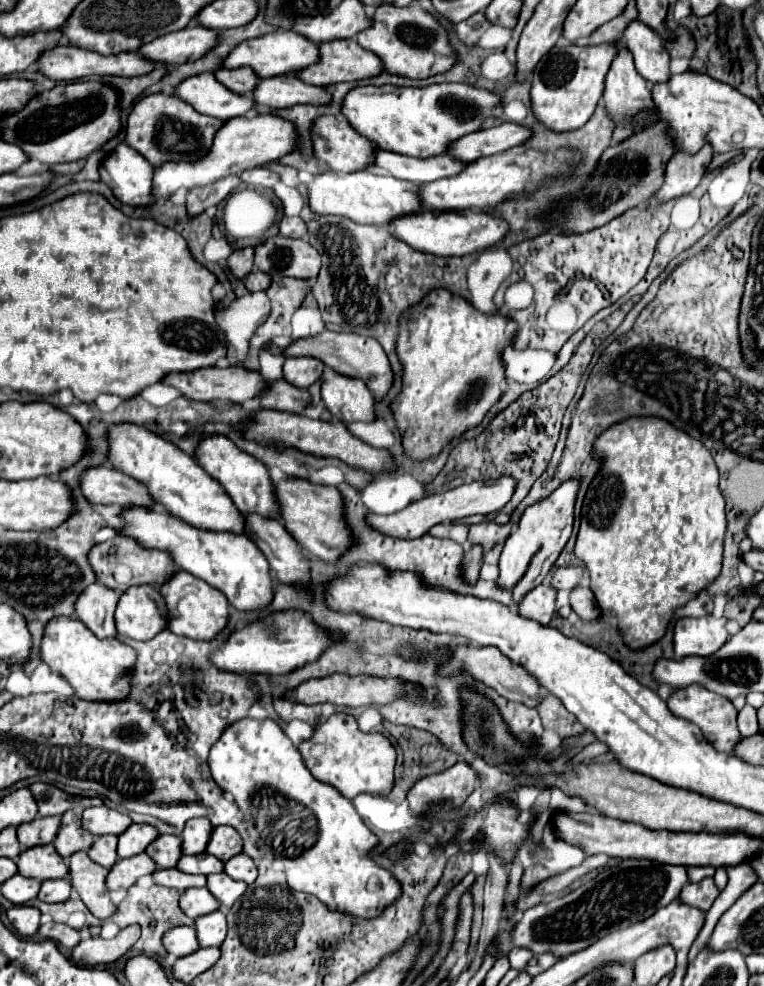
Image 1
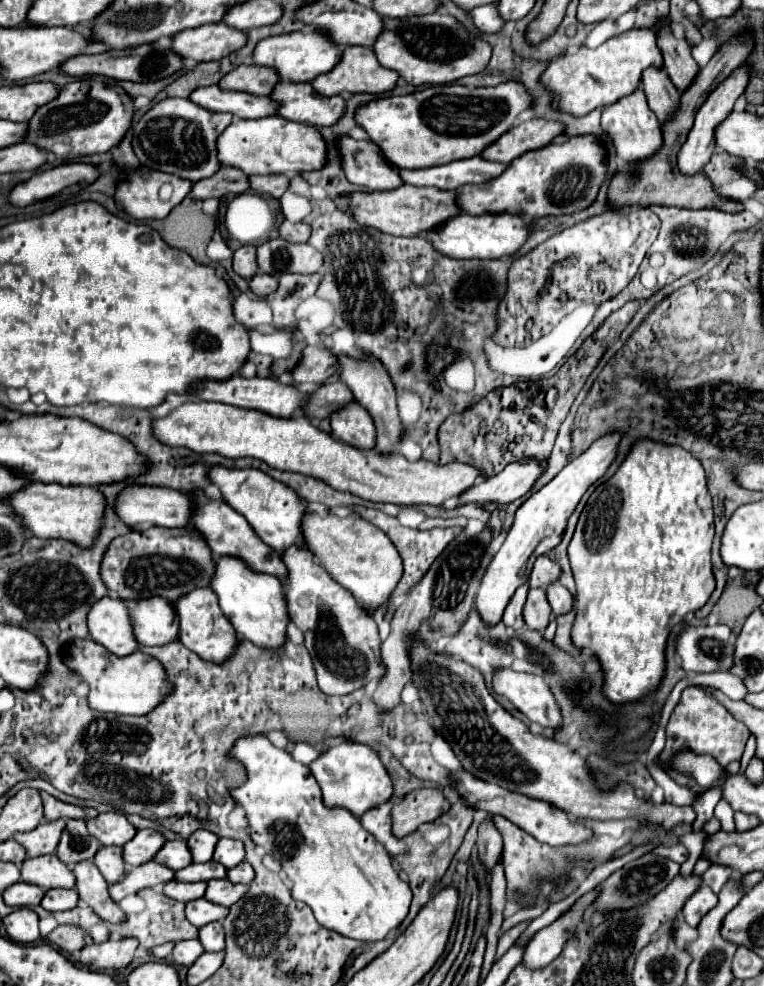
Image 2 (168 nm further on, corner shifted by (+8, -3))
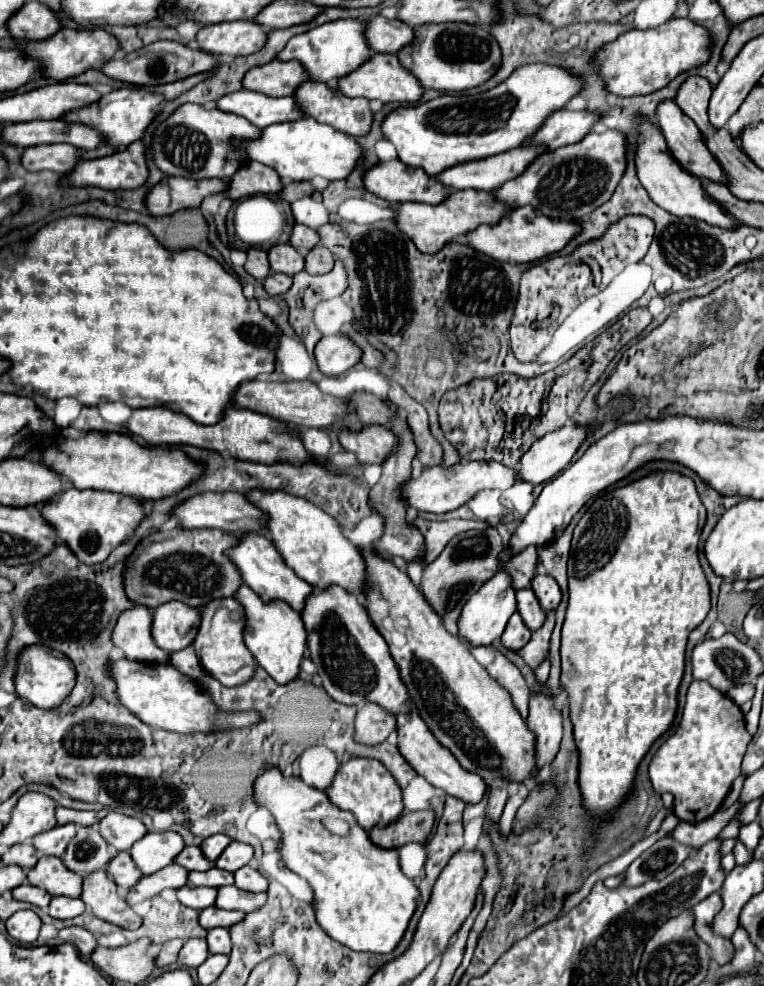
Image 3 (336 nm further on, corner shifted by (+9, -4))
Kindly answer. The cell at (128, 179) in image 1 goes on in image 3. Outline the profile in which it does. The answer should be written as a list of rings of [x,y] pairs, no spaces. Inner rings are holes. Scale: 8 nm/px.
[[[162,178],[144,198],[152,216],[168,216],[182,208],[200,206],[210,194],[224,192],[226,184],[214,180],[190,180],[190,178]]]

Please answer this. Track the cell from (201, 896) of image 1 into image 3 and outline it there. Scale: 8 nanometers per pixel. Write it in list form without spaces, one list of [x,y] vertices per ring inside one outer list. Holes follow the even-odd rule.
[[[208,906],[206,910],[200,910],[200,926],[210,930],[210,928],[216,928],[216,926],[232,926],[236,922],[240,922],[244,918],[244,912],[230,912],[230,910],[218,910],[216,906]]]

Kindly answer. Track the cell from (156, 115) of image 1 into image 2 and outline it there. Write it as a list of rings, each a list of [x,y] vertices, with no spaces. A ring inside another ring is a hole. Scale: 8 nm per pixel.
[[[163,99],[133,125],[133,151],[141,165],[197,183],[221,169],[215,141],[231,119],[231,113],[207,111],[191,99]]]

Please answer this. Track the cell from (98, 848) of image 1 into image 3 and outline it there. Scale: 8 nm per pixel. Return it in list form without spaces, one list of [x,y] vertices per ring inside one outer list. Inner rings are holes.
[[[118,852],[112,860],[110,860],[110,866],[106,868],[108,876],[116,882],[118,890],[124,894],[128,892],[142,876],[142,872],[134,866],[132,858],[128,852]]]

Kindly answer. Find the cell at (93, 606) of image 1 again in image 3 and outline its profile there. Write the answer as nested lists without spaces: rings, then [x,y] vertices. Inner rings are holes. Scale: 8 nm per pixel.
[[[134,606],[124,610],[112,630],[112,642],[128,660],[138,662],[166,662],[168,652],[160,650],[150,636],[152,612],[146,606]]]

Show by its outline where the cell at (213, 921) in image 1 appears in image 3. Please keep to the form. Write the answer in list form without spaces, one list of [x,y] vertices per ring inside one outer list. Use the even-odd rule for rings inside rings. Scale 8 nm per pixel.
[[[226,928],[208,930],[206,940],[208,940],[208,952],[210,954],[230,954],[230,950],[232,950],[230,936],[228,936]]]

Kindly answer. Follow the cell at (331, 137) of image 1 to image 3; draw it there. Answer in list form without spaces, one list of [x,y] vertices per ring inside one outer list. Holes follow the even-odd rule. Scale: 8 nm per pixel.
[[[392,158],[392,160],[378,160],[376,164],[372,164],[370,168],[364,168],[362,174],[364,180],[364,188],[368,192],[372,192],[374,196],[388,200],[388,202],[426,202],[426,204],[438,204],[442,202],[450,190],[446,186],[442,186],[440,182],[436,182],[432,176],[428,176],[424,170],[420,168],[412,168],[406,166],[402,160]]]

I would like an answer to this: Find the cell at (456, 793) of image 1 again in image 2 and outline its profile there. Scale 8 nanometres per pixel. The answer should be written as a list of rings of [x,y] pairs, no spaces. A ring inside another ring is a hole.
[[[419,789],[409,793],[403,803],[391,809],[391,831],[397,839],[417,831],[419,825],[431,823],[449,809],[449,801],[439,789]]]

